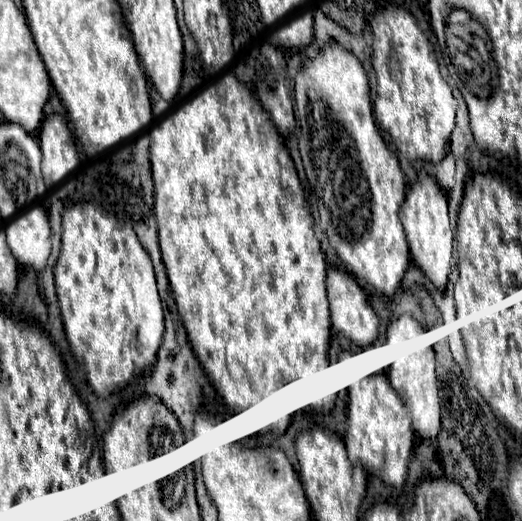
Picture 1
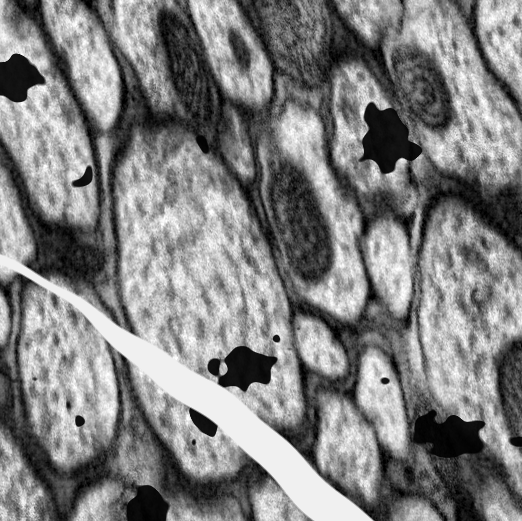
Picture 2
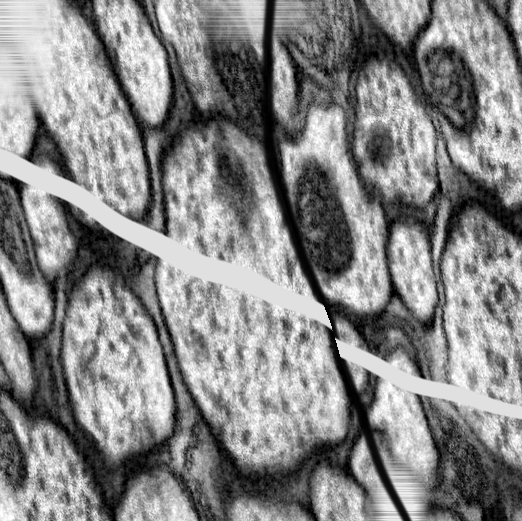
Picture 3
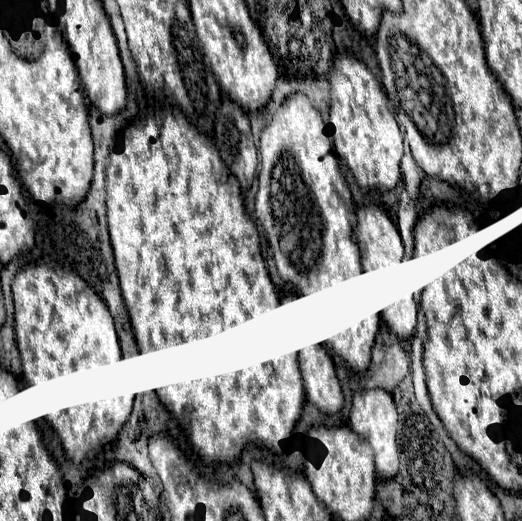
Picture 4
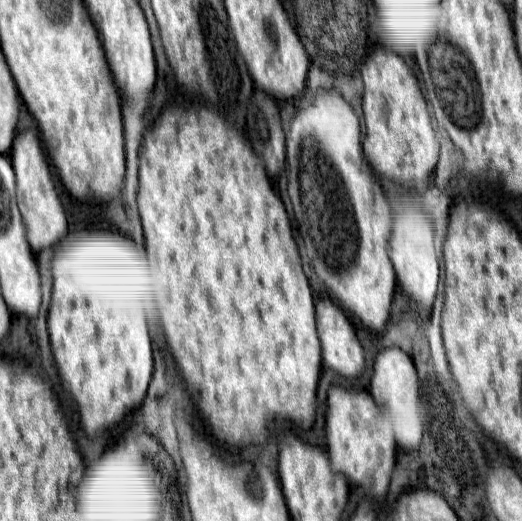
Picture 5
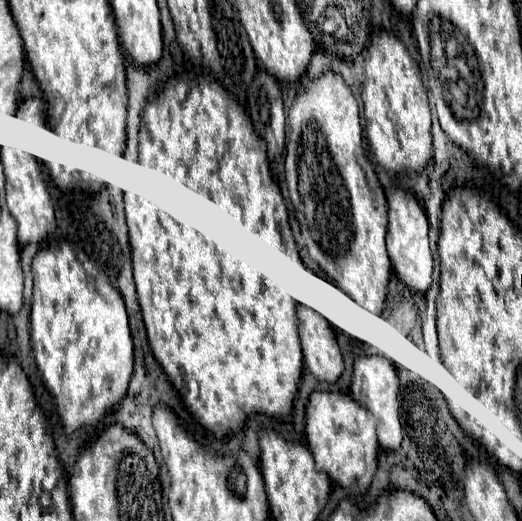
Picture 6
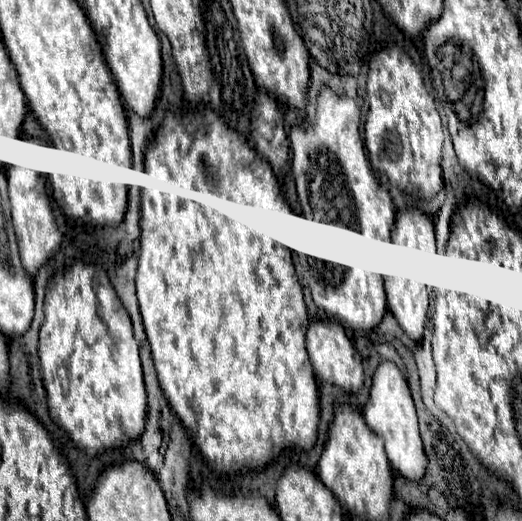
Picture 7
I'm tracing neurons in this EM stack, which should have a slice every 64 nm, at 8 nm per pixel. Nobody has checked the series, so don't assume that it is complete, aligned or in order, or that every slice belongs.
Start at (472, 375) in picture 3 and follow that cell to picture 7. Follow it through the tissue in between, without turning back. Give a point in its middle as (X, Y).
(501, 367)

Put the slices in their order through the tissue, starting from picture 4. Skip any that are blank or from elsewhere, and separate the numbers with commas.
4, 6, 5, 1, 2, 7, 3

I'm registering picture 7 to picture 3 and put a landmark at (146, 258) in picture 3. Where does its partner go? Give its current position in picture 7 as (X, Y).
(128, 251)

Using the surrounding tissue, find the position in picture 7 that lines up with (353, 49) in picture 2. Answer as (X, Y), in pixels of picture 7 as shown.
(393, 34)

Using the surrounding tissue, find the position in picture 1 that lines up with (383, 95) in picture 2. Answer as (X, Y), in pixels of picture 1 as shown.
(430, 58)

